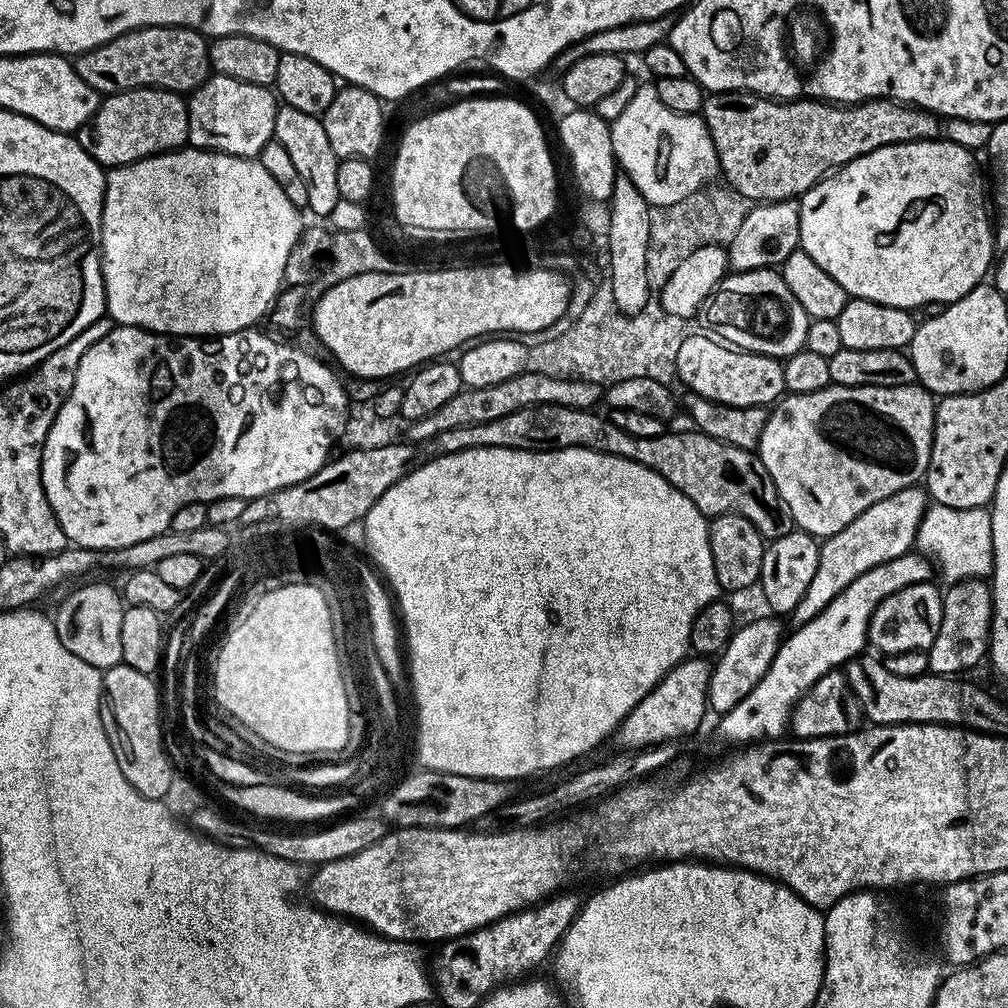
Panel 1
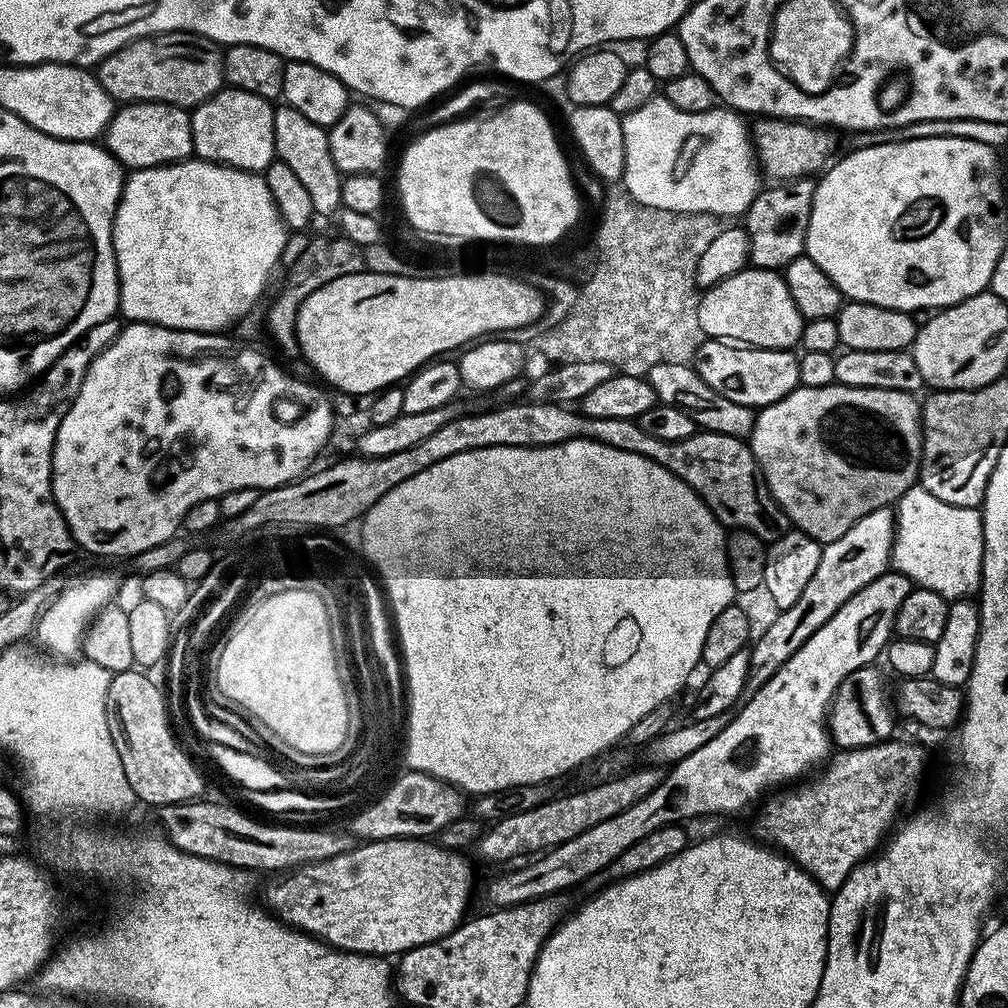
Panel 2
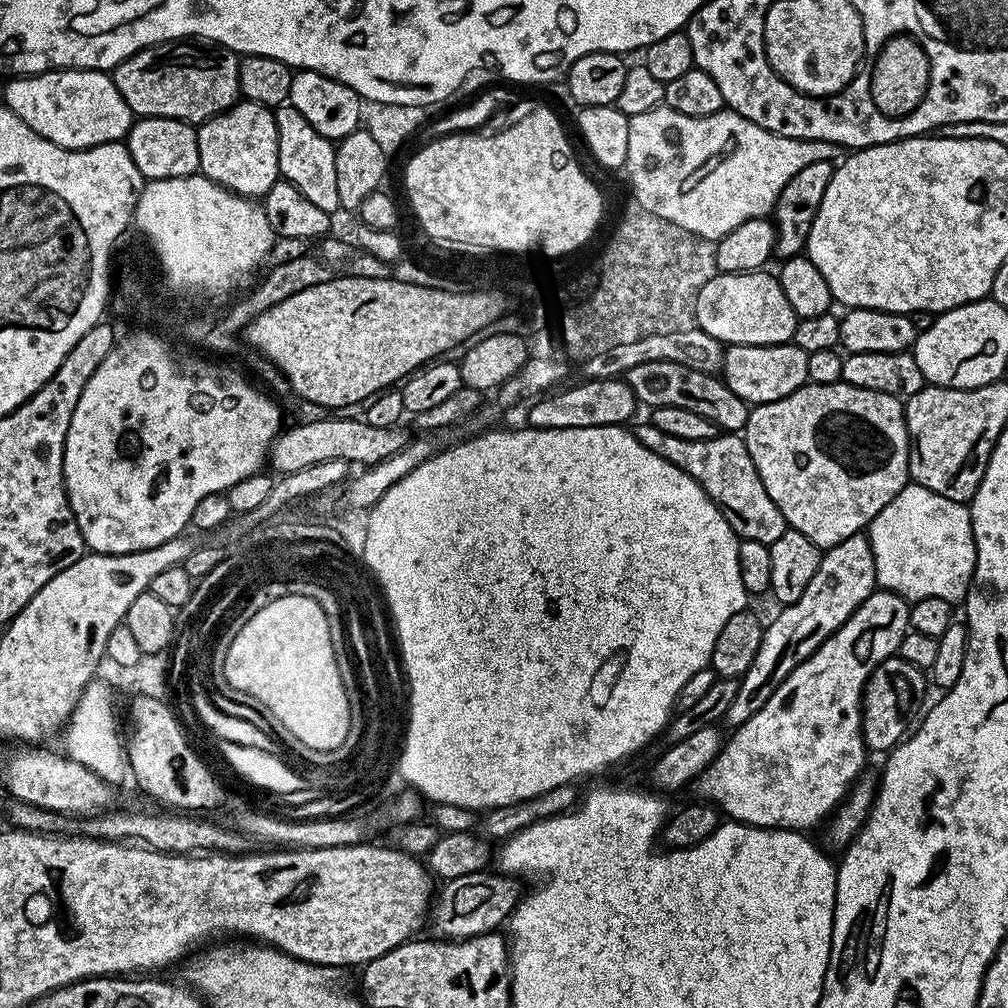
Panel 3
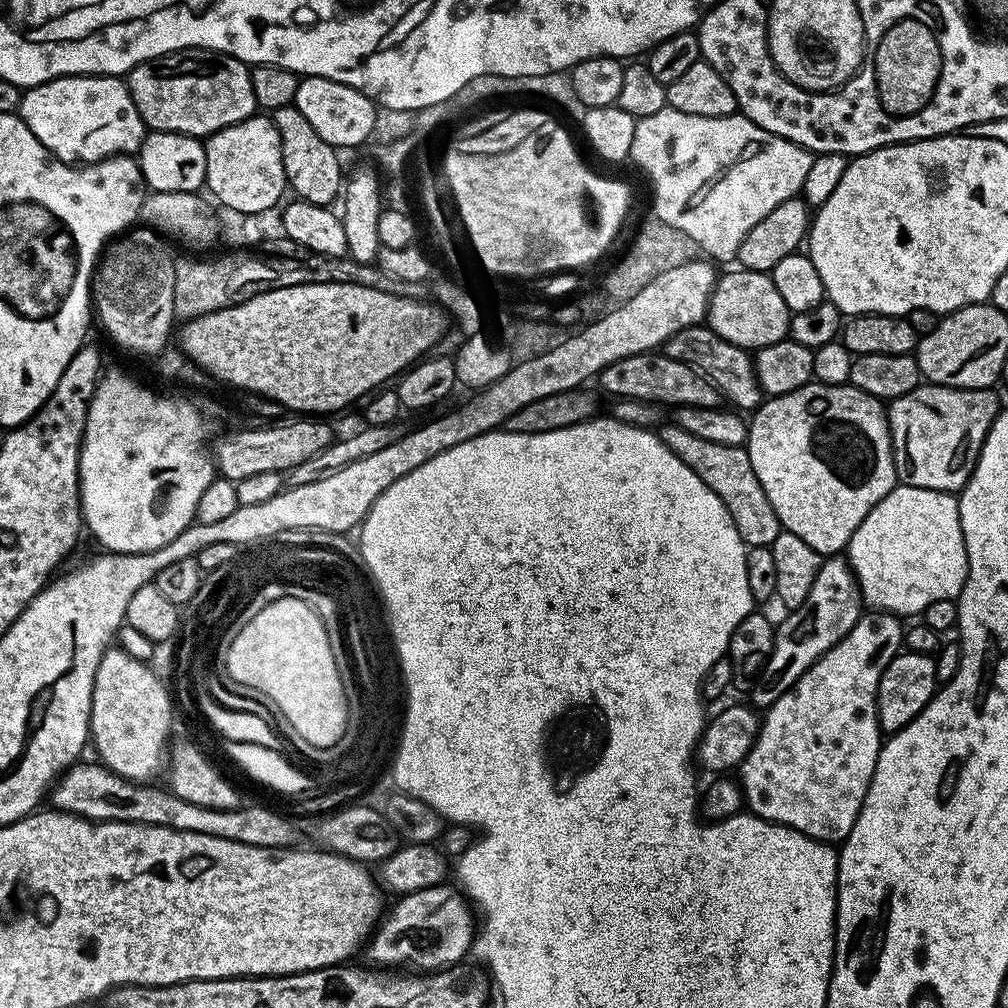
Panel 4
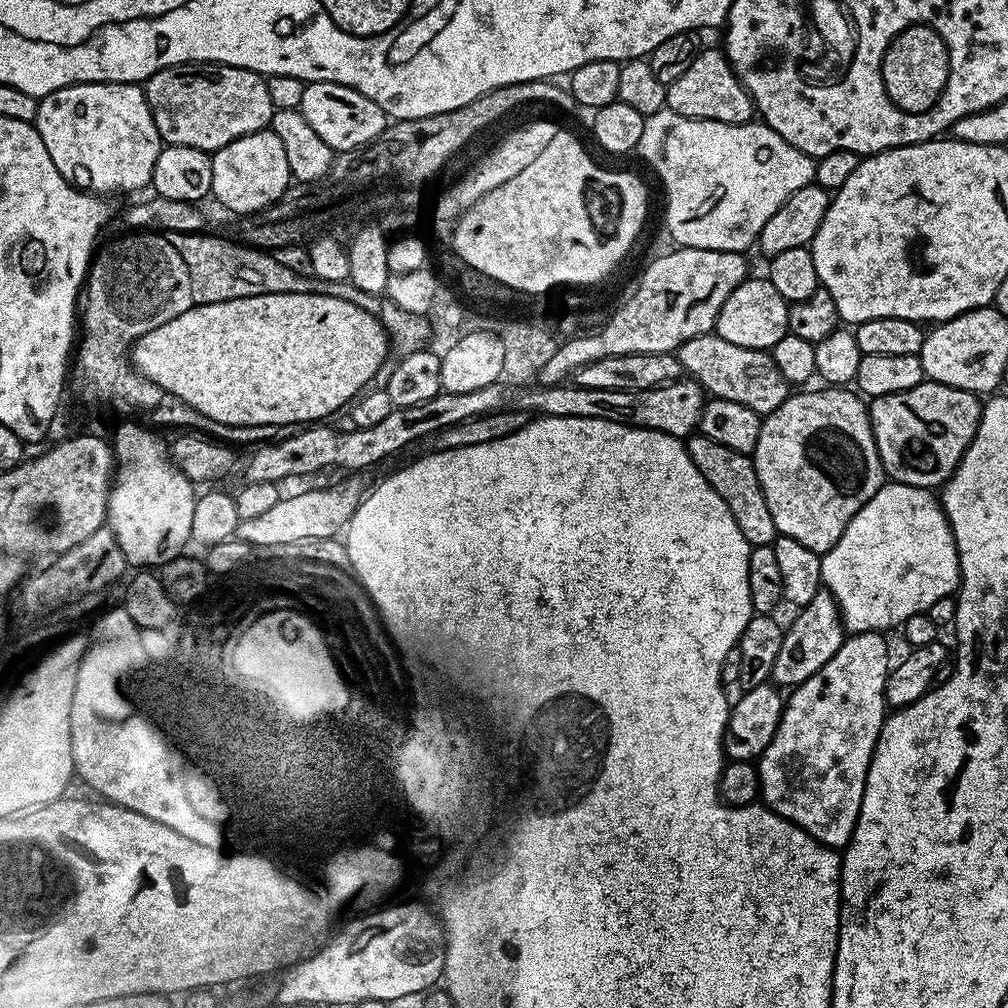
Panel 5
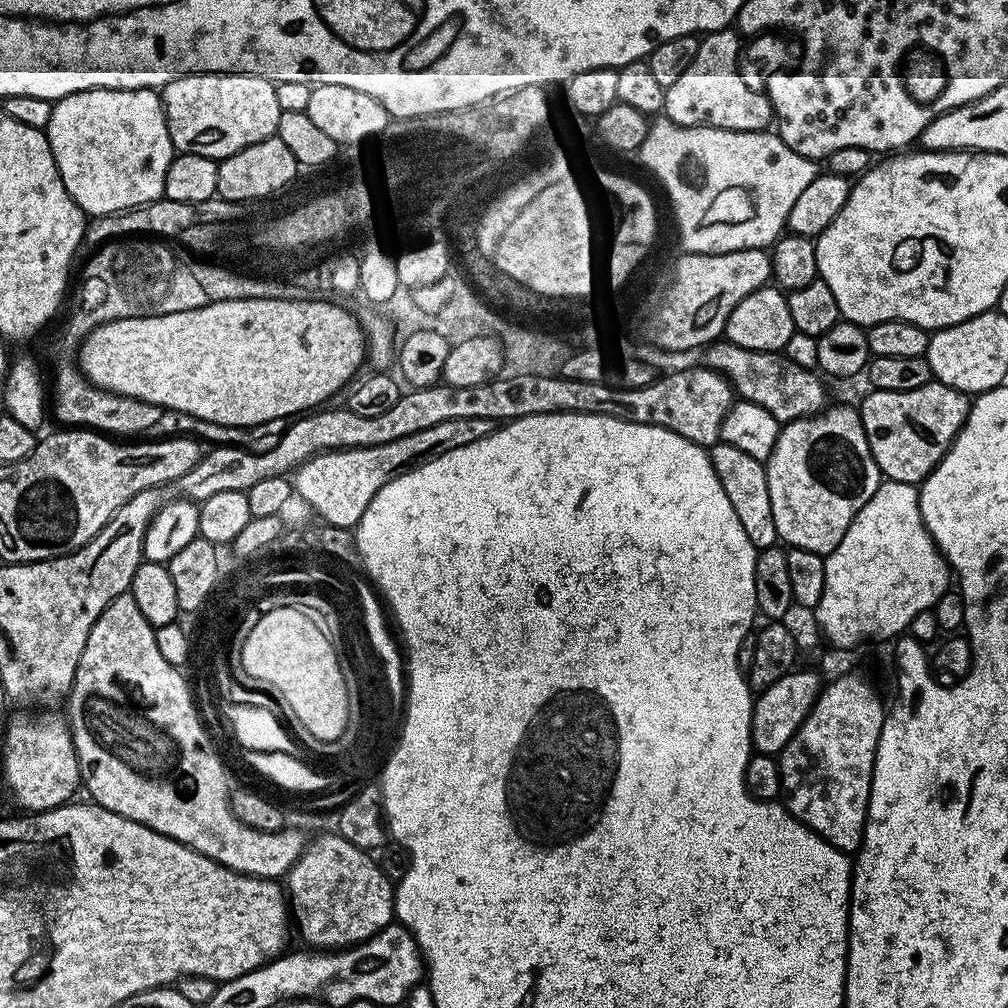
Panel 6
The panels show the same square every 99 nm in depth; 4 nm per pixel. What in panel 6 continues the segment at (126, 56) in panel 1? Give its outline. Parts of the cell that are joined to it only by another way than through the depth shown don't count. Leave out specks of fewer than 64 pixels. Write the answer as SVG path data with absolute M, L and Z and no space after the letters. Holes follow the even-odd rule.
M191 72L174 78L159 89L159 93L164 103L170 142L177 153L202 154L202 158L219 162L230 158L230 154L238 154L238 150L246 146L254 146L254 142L275 136L278 130L281 111L276 84L265 76L251 76L245 72Z

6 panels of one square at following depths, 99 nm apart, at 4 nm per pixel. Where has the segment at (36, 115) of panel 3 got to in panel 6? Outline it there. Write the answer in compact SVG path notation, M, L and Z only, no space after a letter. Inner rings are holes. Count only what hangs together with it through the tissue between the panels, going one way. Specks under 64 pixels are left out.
M95 88L85 92L75 92L69 96L63 96L55 101L50 114L50 122L46 129L46 135L50 142L50 150L54 154L54 162L58 166L58 174L70 194L70 198L89 217L105 216L115 212L125 212L127 208L138 208L142 204L149 204L164 196L166 186L166 170L170 170L170 162L174 155L174 149L170 142L170 130L166 126L166 114L164 103L160 100L160 93L154 88Z

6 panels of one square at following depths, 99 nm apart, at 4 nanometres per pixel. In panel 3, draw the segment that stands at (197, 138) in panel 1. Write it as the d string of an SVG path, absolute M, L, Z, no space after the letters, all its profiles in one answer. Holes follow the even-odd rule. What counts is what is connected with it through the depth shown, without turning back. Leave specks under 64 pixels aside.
M241 99L231 104L225 112L212 116L209 120L196 128L198 138L198 158L200 159L199 175L207 180L213 180L215 184L221 184L223 188L238 196L249 198L263 198L274 186L274 182L281 179L280 167L278 166L278 130L276 129L275 111L258 102L250 102Z

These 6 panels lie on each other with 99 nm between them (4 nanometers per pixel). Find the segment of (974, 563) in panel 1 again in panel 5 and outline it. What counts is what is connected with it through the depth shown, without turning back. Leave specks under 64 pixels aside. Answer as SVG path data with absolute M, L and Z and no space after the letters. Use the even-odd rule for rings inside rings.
M886 482L850 518L842 538L820 558L823 587L836 599L840 607L840 619L849 633L878 632L884 628L899 629L914 614L927 612L938 598L953 595L960 587L960 555L954 542L950 522L944 513L944 505L935 491Z

